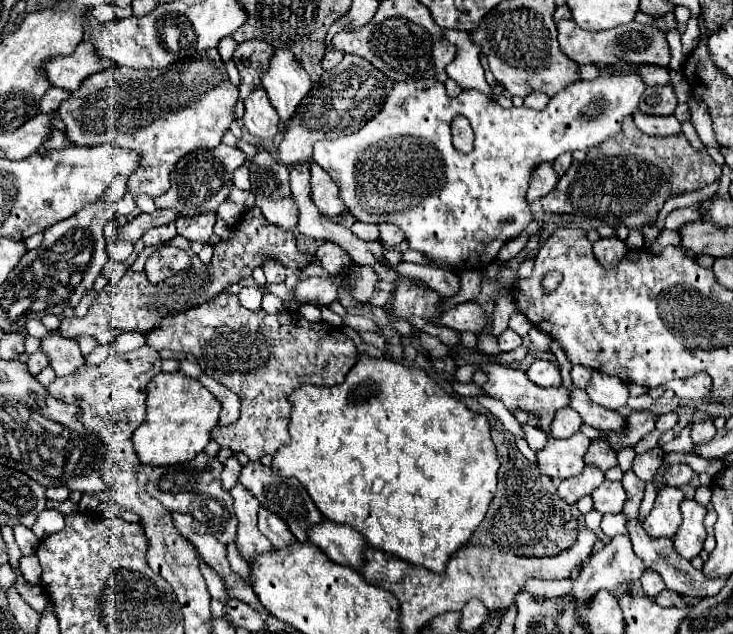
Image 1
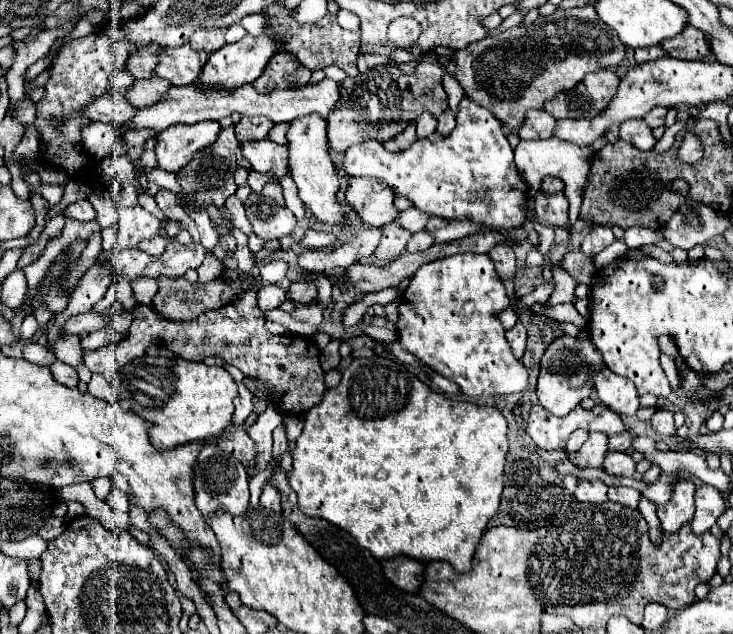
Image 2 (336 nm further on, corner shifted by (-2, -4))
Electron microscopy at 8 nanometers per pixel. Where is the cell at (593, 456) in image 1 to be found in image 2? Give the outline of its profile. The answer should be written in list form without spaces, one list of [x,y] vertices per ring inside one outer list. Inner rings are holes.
[[[625,431],[625,435],[613,435],[609,437],[609,449],[611,451],[627,451],[633,445],[633,431]]]

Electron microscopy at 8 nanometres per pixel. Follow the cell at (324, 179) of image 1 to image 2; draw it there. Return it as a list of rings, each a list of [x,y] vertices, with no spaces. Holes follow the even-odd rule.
[[[351,177],[345,199],[369,227],[383,227],[399,217],[393,203],[393,189],[377,179]]]

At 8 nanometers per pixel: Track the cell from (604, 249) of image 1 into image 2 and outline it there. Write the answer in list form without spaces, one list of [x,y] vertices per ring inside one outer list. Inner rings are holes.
[[[595,225],[595,227],[587,233],[587,237],[583,239],[583,243],[581,243],[581,251],[583,251],[587,257],[593,257],[595,253],[603,251],[603,249],[605,249],[607,245],[611,245],[613,241],[615,241],[615,237],[613,237],[611,227]]]

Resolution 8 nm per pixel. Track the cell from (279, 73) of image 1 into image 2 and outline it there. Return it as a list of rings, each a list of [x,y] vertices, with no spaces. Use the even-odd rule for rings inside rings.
[[[309,115],[303,119],[297,119],[291,123],[287,131],[289,139],[289,167],[291,175],[299,187],[299,197],[305,203],[305,207],[323,223],[341,227],[345,223],[341,205],[337,201],[339,193],[339,177],[335,171],[335,165],[329,157],[329,145],[327,145],[327,123],[319,115]]]

